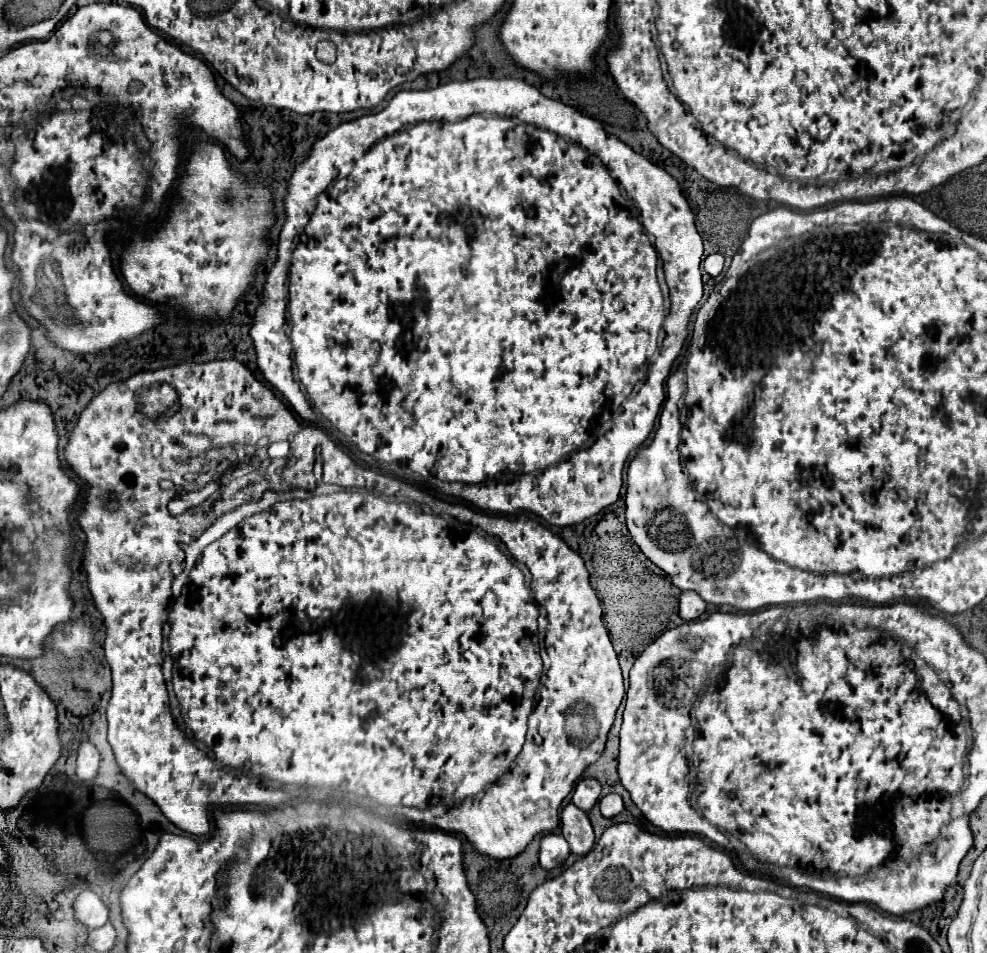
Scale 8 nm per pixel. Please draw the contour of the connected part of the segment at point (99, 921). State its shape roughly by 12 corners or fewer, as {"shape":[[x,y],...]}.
{"shape":[[90,890],[74,900],[74,918],[86,928],[108,920],[106,904]]}

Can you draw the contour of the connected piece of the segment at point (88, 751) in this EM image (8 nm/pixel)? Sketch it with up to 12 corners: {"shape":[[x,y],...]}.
{"shape":[[80,742],[76,776],[92,780],[98,772],[98,750]]}

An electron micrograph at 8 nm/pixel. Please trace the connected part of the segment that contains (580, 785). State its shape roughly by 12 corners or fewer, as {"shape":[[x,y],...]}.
{"shape":[[580,778],[572,802],[588,810],[600,798],[598,780]]}

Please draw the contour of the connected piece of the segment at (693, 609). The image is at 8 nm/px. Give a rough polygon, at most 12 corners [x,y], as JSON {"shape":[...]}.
{"shape":[[682,592],[678,616],[696,620],[706,604],[696,592]]}

